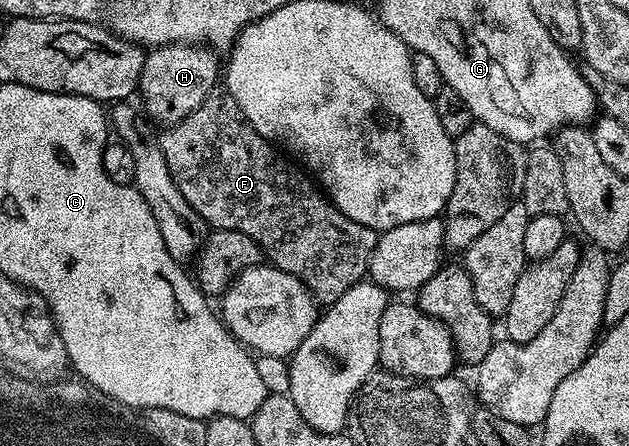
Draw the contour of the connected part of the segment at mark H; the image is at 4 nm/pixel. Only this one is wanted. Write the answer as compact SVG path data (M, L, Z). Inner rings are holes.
M174 42L171 46L156 46L147 53L144 60L144 72L138 81L137 93L142 94L141 105L146 105L145 113L149 115L155 123L162 122L163 127L175 126L184 116L188 116L209 96L211 90L215 89L217 80L220 78L220 58L219 55L210 48L199 48L189 42Z

